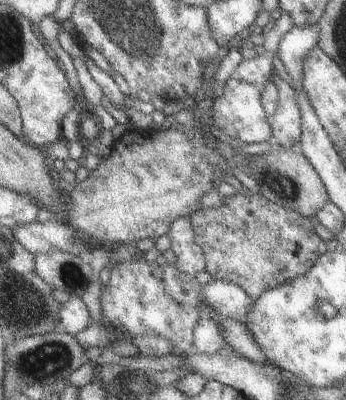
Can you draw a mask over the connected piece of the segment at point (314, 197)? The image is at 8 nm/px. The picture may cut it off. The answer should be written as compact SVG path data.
M274 145L264 150L264 153L248 154L246 165L248 165L248 177L254 179L258 185L260 195L272 203L291 209L309 218L320 211L329 202L324 185L308 163L308 160L300 153L291 151L290 148L276 147Z

